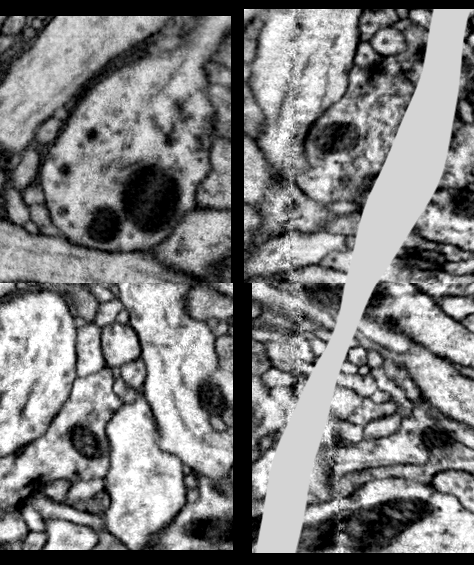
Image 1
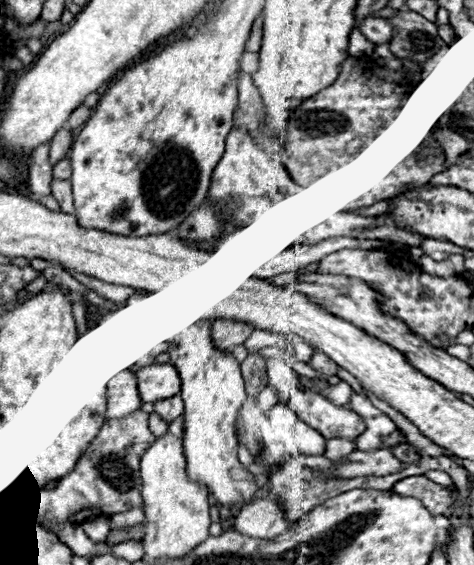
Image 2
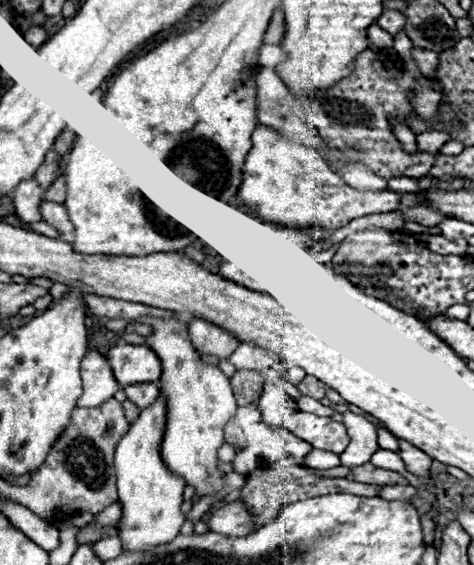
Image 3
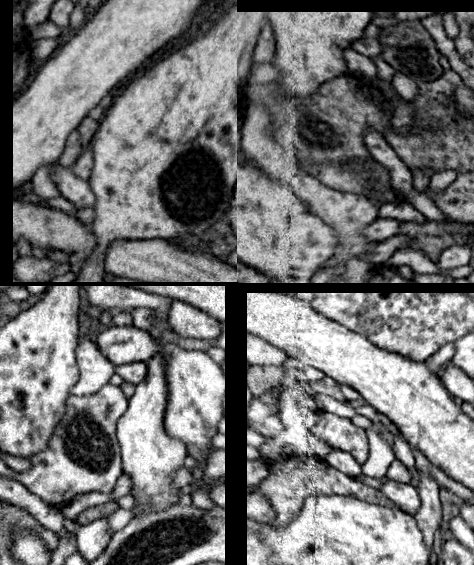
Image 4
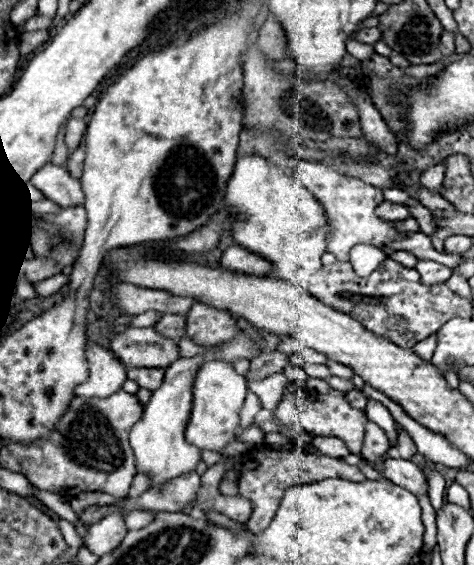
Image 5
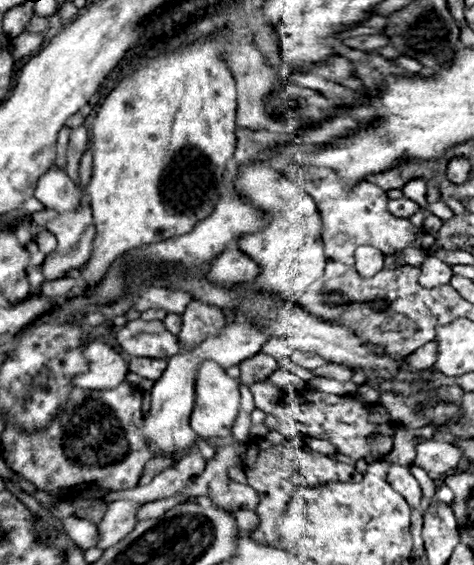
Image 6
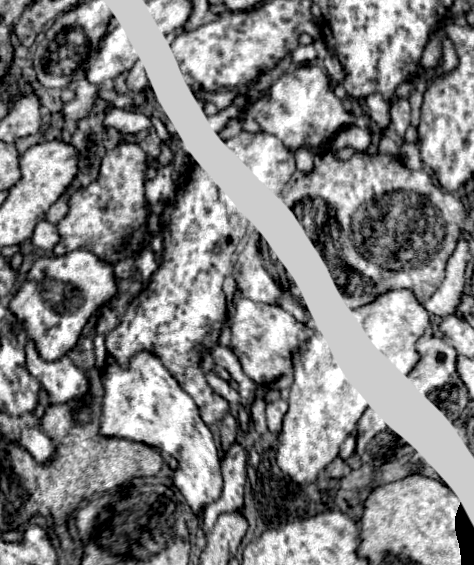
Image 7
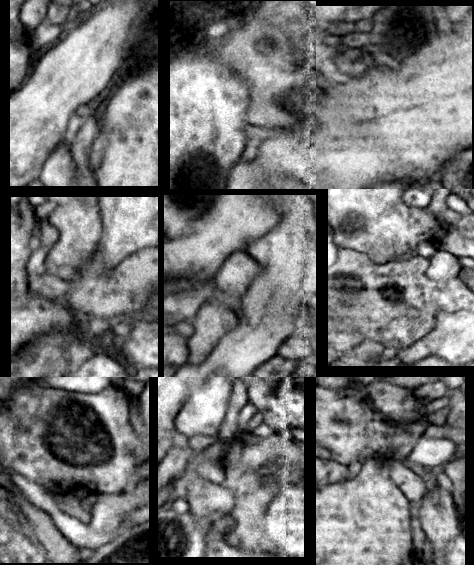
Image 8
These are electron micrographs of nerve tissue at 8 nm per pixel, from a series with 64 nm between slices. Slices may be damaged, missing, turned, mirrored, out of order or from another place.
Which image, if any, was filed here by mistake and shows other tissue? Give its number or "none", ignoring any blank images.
7

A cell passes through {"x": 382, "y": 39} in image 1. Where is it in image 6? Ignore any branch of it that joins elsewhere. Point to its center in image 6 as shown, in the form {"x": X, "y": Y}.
{"x": 371, "y": 43}

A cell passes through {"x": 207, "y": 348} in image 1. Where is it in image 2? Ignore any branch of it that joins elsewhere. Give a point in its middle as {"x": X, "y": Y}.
{"x": 214, "y": 391}

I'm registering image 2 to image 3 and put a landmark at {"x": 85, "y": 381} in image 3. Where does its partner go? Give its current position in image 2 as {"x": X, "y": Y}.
{"x": 111, "y": 397}

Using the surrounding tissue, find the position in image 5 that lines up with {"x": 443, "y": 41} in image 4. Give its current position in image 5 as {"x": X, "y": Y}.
{"x": 446, "y": 22}

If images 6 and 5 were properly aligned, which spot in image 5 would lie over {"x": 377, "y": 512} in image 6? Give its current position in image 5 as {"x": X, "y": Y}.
{"x": 383, "y": 509}

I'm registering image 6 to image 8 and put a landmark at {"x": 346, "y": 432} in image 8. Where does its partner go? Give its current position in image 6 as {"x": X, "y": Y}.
{"x": 353, "y": 435}

